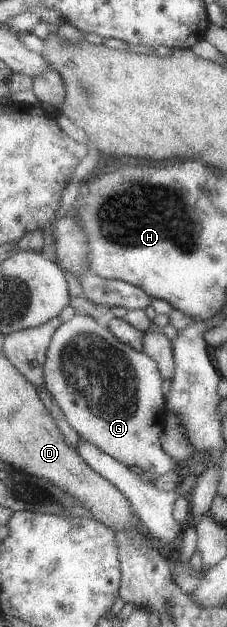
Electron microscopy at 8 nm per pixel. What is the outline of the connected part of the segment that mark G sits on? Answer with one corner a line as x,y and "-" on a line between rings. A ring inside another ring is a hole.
75,314
60,326
52,338
44,366
44,384
47,390
63,409
71,428
81,437
123,464
138,466
143,471
154,472
159,476
171,471
186,470
186,473
198,478
209,463
208,452
195,450
189,460
179,462
164,450
162,436
166,429
168,408
163,380
160,366
144,350
136,351
118,339
109,327
100,326
95,318
85,314

